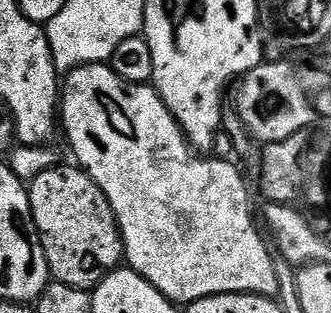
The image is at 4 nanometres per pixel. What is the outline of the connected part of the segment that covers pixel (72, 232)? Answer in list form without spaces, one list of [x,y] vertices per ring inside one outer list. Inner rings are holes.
[[[57,164],[42,171],[27,186],[30,207],[34,215],[36,230],[46,255],[46,263],[52,281],[66,283],[66,287],[78,287],[89,291],[100,285],[111,273],[121,268],[124,261],[124,240],[116,222],[114,211],[103,191],[90,179],[90,175],[71,164]]]

